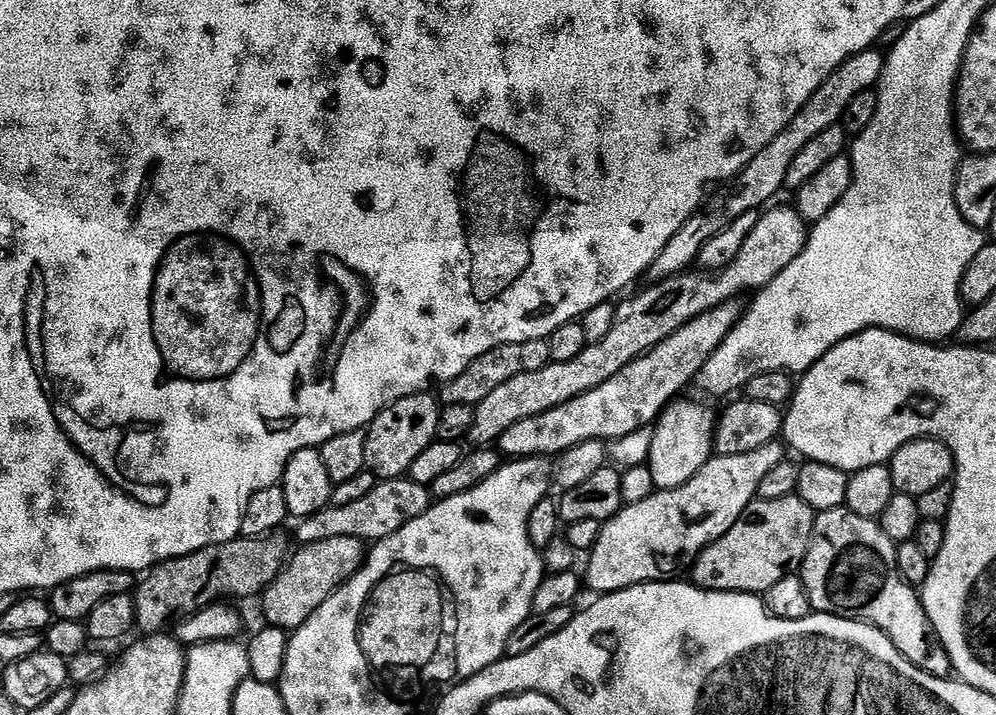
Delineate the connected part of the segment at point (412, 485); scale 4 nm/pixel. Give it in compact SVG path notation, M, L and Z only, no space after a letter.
M411 478L380 480L366 498L358 498L358 502L350 502L350 506L332 504L320 509L318 514L308 516L299 521L296 528L296 544L303 546L322 542L326 538L358 538L365 542L375 542L390 538L406 522L414 522L430 506L429 485L419 484Z

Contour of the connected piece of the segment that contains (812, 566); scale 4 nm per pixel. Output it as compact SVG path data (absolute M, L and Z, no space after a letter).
M841 506L834 510L819 513L812 531L812 540L808 544L808 553L800 565L798 574L804 580L806 594L810 594L813 613L825 612L831 616L841 616L847 620L861 620L870 624L880 633L894 642L896 649L905 656L918 670L934 678L949 679L953 675L950 654L938 638L934 626L924 609L923 599L900 577L900 568L896 565L898 546L881 530L877 521L862 518L854 514L851 508Z

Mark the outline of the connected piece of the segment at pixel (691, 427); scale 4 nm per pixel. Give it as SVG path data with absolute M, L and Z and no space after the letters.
M684 399L669 404L652 428L652 445L646 471L652 475L655 487L660 490L677 488L690 482L690 478L694 478L694 474L698 474L698 470L702 470L702 466L706 466L706 462L714 455L712 443L716 437L717 417L714 412L712 416L706 405L691 404Z

